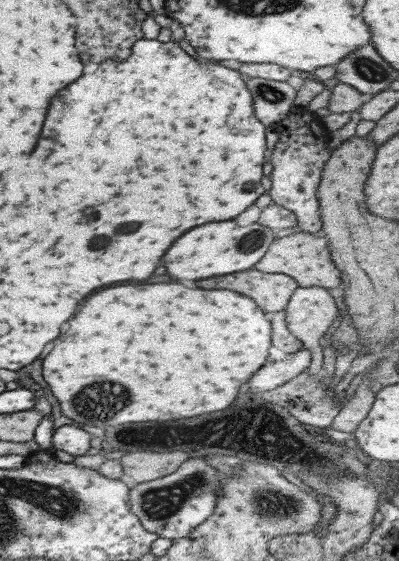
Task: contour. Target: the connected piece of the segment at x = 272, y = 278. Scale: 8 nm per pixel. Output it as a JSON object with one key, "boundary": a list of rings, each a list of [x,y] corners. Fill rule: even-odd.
{"boundary":[[[255,269],[239,271],[235,275],[211,277],[197,281],[195,287],[199,289],[229,289],[239,291],[255,301],[255,305],[263,311],[281,311],[287,299],[298,285],[288,275],[267,275]]]}

